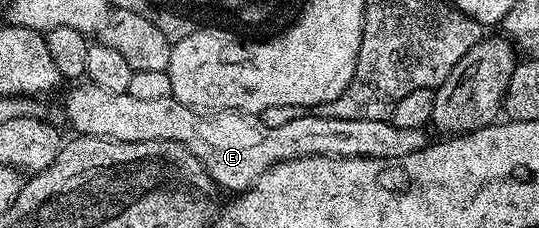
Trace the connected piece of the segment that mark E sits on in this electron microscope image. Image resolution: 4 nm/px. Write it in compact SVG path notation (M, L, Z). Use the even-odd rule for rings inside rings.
M90 82L80 83L67 97L63 100L63 112L67 115L67 120L71 123L72 133L80 136L96 136L102 140L120 140L121 142L145 142L146 140L172 140L181 146L185 146L188 150L198 158L205 166L205 170L209 170L209 174L215 179L220 189L231 191L231 194L242 194L248 188L252 188L261 177L263 177L271 168L277 164L284 164L286 160L300 160L303 156L340 156L341 158L405 158L405 154L413 154L417 150L426 148L429 143L428 134L422 128L414 128L413 130L405 130L393 126L390 119L374 120L373 118L325 118L318 114L301 114L297 118L293 118L293 122L285 122L285 126L265 126L265 122L261 122L258 115L250 112L237 112L234 110L200 110L198 108L190 108L181 102L177 102L174 96L169 95L165 98L152 98L150 102L145 102L142 98L133 98L127 92L121 94L112 94L109 90L101 90L95 84Z

